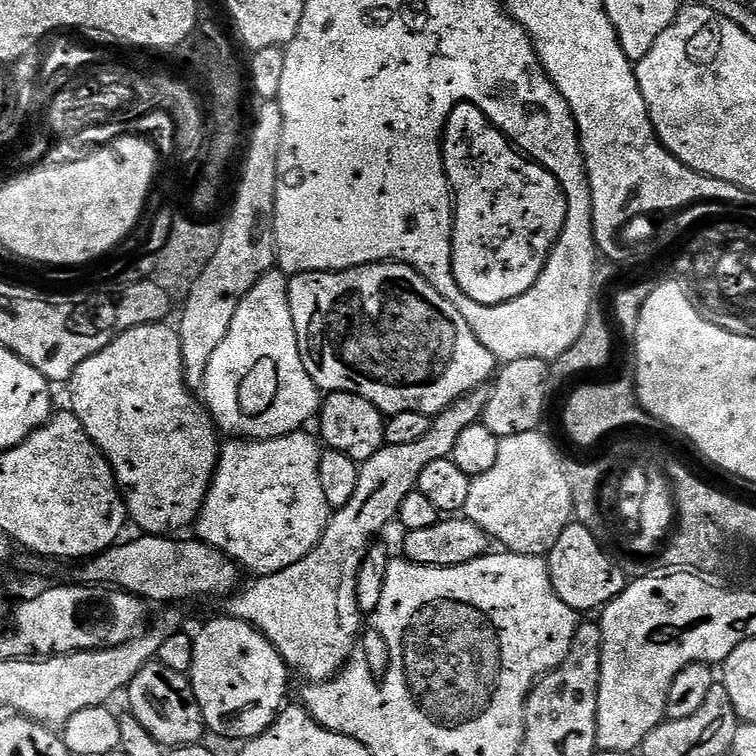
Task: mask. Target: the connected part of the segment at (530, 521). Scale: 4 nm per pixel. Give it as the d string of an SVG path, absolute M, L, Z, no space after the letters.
M537 430L501 439L498 462L486 474L472 477L463 515L501 549L527 556L547 557L562 530L573 523L571 486L560 452Z

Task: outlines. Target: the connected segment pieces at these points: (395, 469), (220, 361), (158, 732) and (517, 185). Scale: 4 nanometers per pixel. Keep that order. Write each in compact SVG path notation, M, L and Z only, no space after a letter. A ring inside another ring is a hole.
M484 386L467 392L465 396L453 402L445 412L441 412L433 419L432 428L426 434L426 438L418 438L418 442L409 442L406 446L385 444L378 450L378 454L363 461L360 464L358 490L354 490L354 498L350 498L346 506L337 508L331 513L328 523L323 525L324 537L317 542L316 549L306 553L305 556L303 553L290 566L286 566L286 570L278 570L278 574L256 576L250 584L245 583L227 597L227 615L255 626L274 645L293 673L301 672L306 679L316 680L312 682L328 682L339 676L353 659L352 651L355 648L357 651L358 641L362 636L362 627L360 628L362 613L358 606L358 572L372 545L377 543L379 536L376 535L391 520L393 523L399 517L404 499L417 491L422 470L426 470L430 462L449 459L458 437L462 435L462 430L466 430L466 426L471 424L481 423L488 393L489 389Z
M279 270L267 272L258 283L242 298L234 318L230 322L230 330L226 330L226 338L218 345L218 350L210 357L210 366L206 366L204 375L204 387L202 389L202 400L209 412L212 413L212 419L216 421L216 427L221 433L229 432L227 435L232 438L243 438L246 440L273 440L279 436L285 436L291 432L299 432L305 427L304 423L308 419L315 417L319 413L322 403L322 393L317 388L316 383L310 378L306 366L302 366L302 354L298 350L298 334L294 330L294 318L290 314L290 298L288 297L289 277Z
M153 662L139 672L127 686L130 702L130 715L142 722L142 727L149 732L166 750L174 748L191 748L199 745L206 736L202 710L198 698L194 698L191 679L170 666Z
M459 104L453 110L444 127L442 143L447 182L454 182L454 187L450 189L454 201L452 222L454 278L458 278L462 294L466 294L466 298L474 298L474 302L482 302L482 306L510 302L526 294L526 290L530 290L534 282L538 282L548 256L552 253L552 247L564 229L566 222L564 187L557 182L554 174L550 174L536 161L528 159L523 152L517 150L512 141L494 126L493 121L486 118L486 114L476 104ZM460 140L470 140L470 156L468 146L460 146Z

